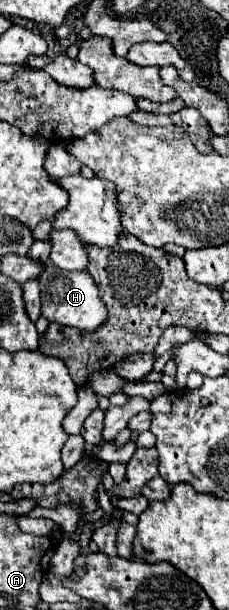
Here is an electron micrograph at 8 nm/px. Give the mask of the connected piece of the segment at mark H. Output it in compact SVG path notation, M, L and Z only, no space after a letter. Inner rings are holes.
M49 264L37 280L39 280L39 290L41 290L41 316L45 316L49 322L57 322L63 326L75 326L79 330L97 330L101 322L105 322L107 308L87 270L65 272Z

